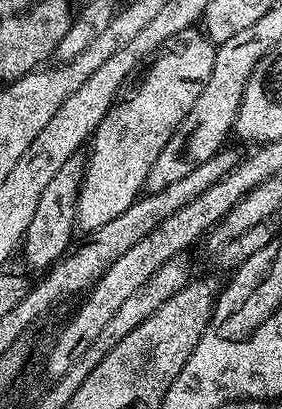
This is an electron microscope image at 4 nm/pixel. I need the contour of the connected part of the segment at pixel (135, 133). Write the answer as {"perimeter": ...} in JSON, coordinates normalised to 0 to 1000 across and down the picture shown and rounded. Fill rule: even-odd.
{"perimeter":[[[677,73],[649,78],[642,88],[621,88],[543,139],[532,169],[504,196],[504,208],[465,230],[461,237],[422,242],[390,262],[390,274],[369,279],[355,308],[333,320],[316,345],[305,423],[284,455],[284,474],[270,494],[266,540],[294,570],[337,567],[369,543],[397,543],[397,533],[426,533],[454,504],[468,504],[496,472],[518,457],[525,416],[539,416],[539,396],[567,386],[567,367],[596,350],[596,337],[652,298],[652,279],[681,269],[681,249],[709,220],[723,220],[723,200],[752,183],[752,152],[759,149],[762,110],[713,76]]]}

